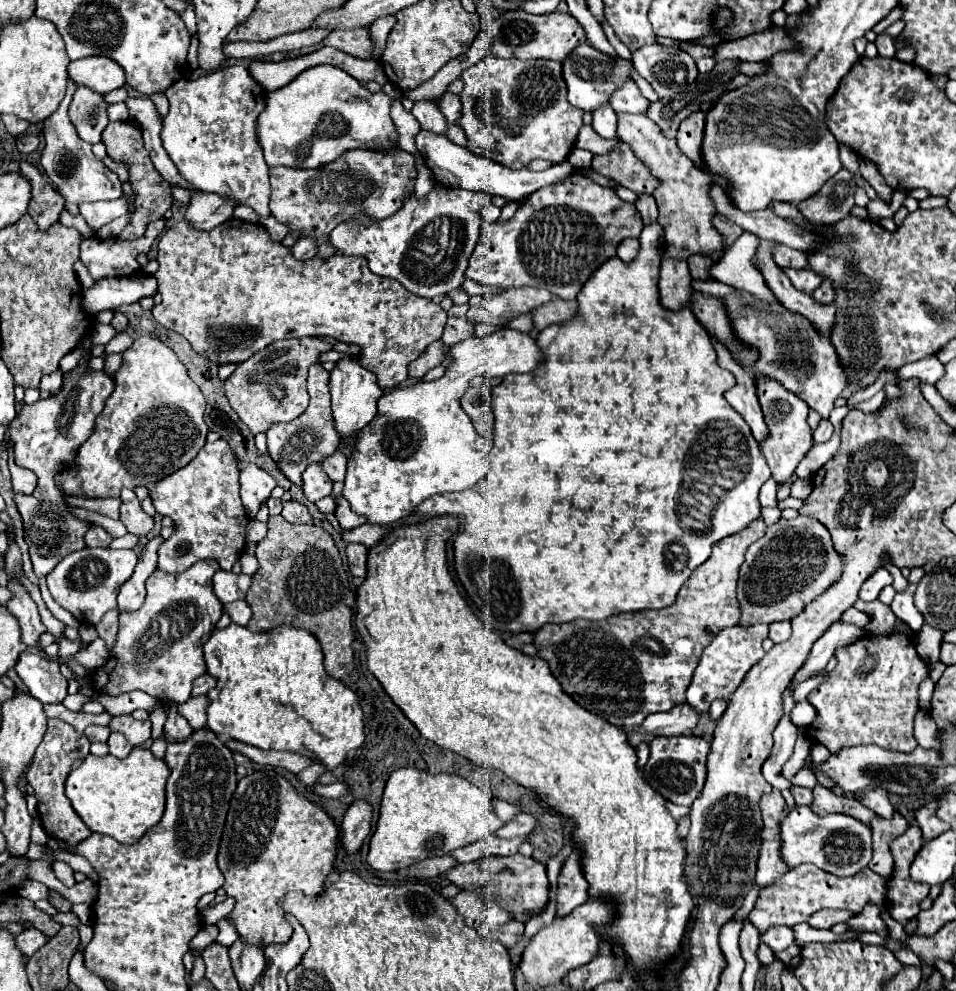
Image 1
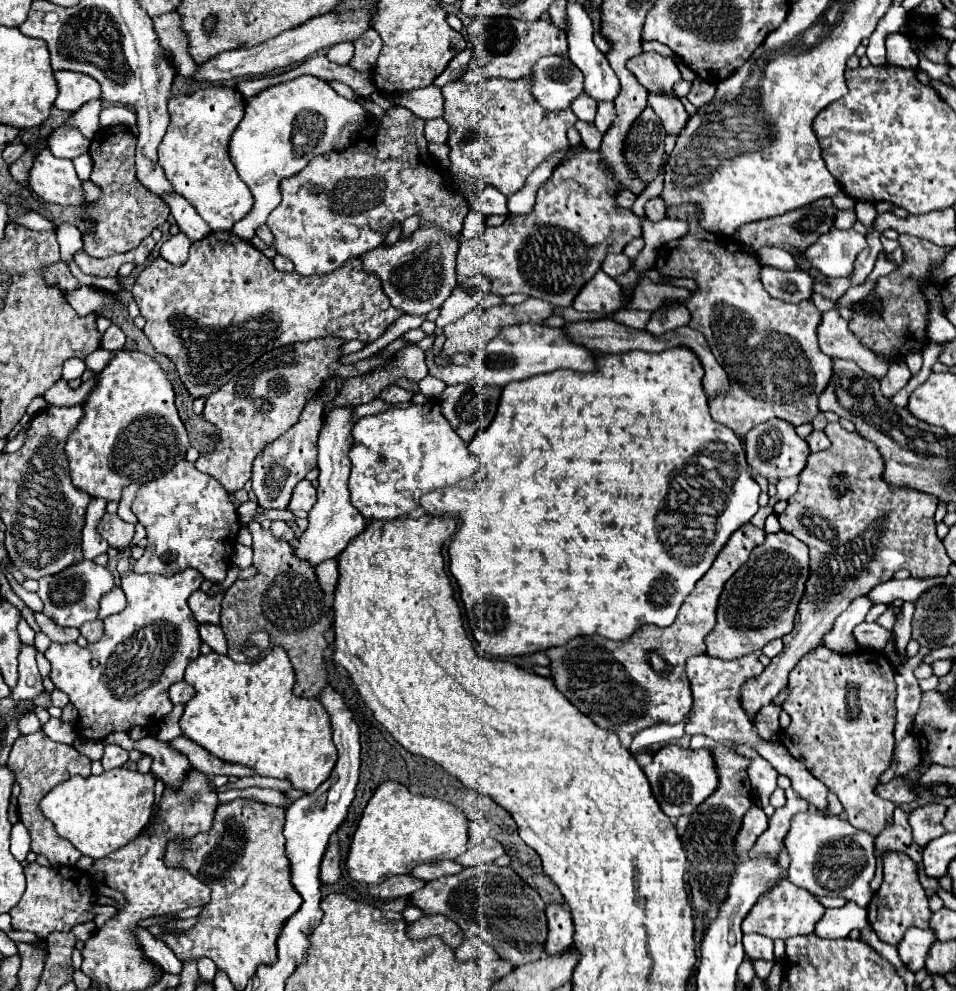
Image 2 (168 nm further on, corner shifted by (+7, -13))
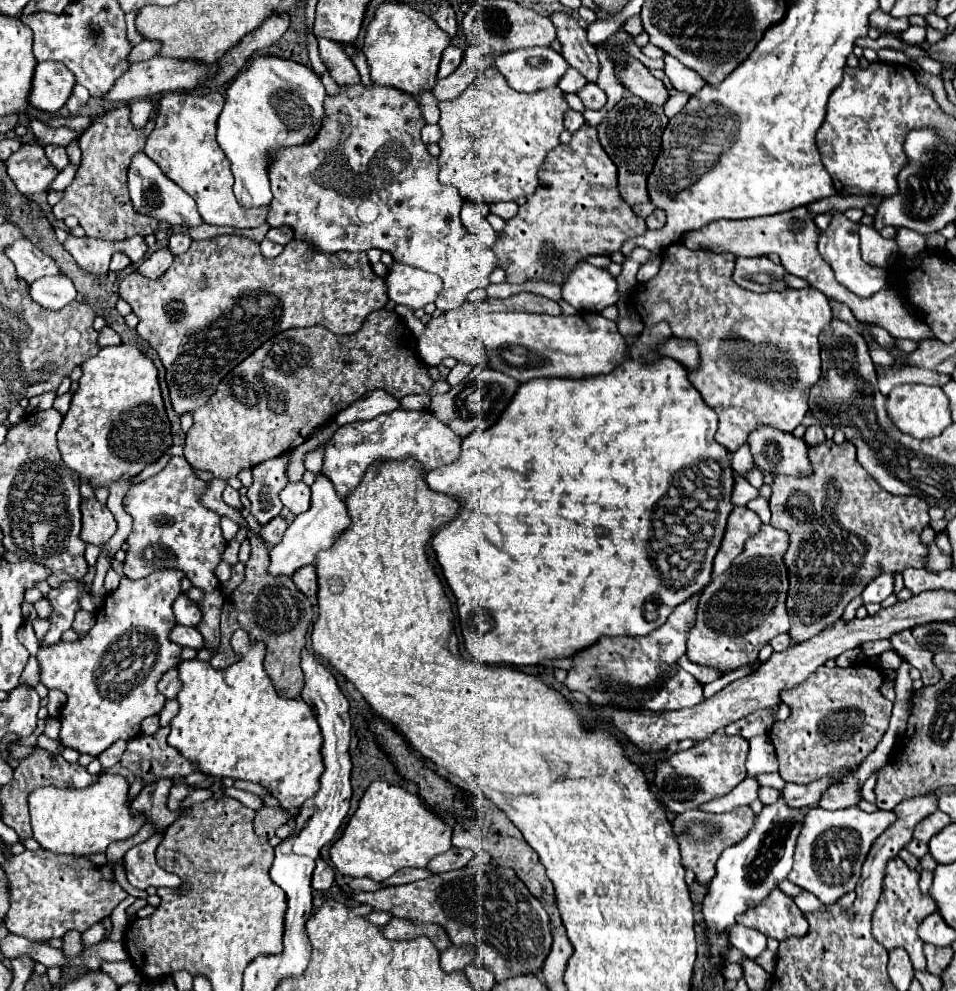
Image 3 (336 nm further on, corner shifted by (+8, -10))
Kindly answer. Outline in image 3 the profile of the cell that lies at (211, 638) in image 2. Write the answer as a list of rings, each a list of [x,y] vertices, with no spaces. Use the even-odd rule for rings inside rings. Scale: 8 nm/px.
[[[176,625],[176,629],[172,629],[172,641],[176,641],[182,647],[204,649],[204,637],[202,637],[202,633],[196,627]]]

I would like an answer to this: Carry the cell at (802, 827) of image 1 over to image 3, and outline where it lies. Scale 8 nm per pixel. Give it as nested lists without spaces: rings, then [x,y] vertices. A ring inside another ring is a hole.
[[[810,807],[796,841],[794,867],[788,879],[800,885],[804,891],[814,893],[820,901],[826,901],[828,905],[836,903],[842,895],[854,891],[874,839],[882,835],[890,823],[894,823],[894,811],[878,809],[874,813],[864,813],[858,807],[838,811]]]

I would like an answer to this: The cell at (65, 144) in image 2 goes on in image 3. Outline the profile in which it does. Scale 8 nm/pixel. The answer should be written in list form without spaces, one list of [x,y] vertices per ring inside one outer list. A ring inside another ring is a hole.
[[[46,145],[44,151],[46,151],[48,159],[50,159],[52,163],[56,163],[58,169],[64,169],[64,167],[70,163],[70,161],[68,161],[68,155],[66,155],[66,149],[60,147],[60,145]]]

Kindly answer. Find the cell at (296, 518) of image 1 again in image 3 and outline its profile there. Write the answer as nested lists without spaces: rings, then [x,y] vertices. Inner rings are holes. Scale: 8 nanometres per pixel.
[[[274,517],[272,521],[268,521],[268,523],[262,527],[260,535],[262,535],[270,545],[276,545],[276,543],[280,543],[286,527],[288,527],[288,523],[286,523],[282,517]]]

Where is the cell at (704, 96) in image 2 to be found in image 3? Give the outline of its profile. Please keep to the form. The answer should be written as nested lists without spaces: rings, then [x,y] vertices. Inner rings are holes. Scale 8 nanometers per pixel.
[[[674,93],[670,99],[668,99],[668,105],[664,107],[664,113],[666,113],[666,117],[668,119],[672,119],[686,103],[688,103],[688,99],[690,99],[690,95],[688,93]]]

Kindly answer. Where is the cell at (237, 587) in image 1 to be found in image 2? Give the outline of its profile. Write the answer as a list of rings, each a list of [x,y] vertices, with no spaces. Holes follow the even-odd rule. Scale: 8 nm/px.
[[[197,590],[189,596],[187,604],[193,612],[193,618],[199,624],[219,624],[219,612],[221,612],[221,600],[223,600],[223,592],[219,592],[217,596],[207,596],[205,592]]]

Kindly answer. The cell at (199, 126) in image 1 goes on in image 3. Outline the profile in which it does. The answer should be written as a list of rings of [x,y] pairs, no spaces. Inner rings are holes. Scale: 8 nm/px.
[[[208,91],[206,95],[166,93],[156,103],[160,115],[146,141],[144,153],[148,153],[148,157],[152,157],[158,167],[196,201],[202,221],[222,227],[262,225],[266,221],[264,209],[244,209],[238,205],[232,193],[234,177],[230,171],[230,161],[216,141],[216,121],[224,109],[224,95],[220,91]]]

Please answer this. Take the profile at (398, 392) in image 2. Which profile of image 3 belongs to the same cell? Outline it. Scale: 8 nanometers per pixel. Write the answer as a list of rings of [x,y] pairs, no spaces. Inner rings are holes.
[[[376,389],[372,393],[366,393],[364,397],[360,397],[360,401],[354,401],[350,407],[346,407],[344,411],[338,413],[336,423],[338,425],[346,425],[346,423],[354,423],[354,421],[364,421],[364,419],[374,419],[378,415],[396,411],[400,407],[398,399],[394,399],[390,393],[386,393],[384,389]]]

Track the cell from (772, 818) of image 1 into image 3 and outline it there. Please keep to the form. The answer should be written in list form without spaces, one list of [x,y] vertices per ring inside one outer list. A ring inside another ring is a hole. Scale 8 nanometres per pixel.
[[[748,805],[738,807],[734,811],[728,811],[728,813],[722,813],[722,815],[704,813],[704,811],[698,811],[698,809],[684,811],[682,815],[678,815],[672,821],[672,827],[676,829],[676,837],[680,841],[682,865],[694,869],[698,883],[708,883],[714,875],[714,865],[716,865],[720,853],[726,847],[740,843],[752,831],[754,823],[756,823],[756,813]]]

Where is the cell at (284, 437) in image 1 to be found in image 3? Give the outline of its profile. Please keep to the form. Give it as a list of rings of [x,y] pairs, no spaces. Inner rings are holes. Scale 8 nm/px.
[[[288,451],[288,453],[282,453],[282,455],[278,455],[278,457],[274,457],[274,459],[268,459],[268,461],[264,461],[264,463],[260,463],[260,465],[256,465],[256,467],[252,467],[252,477],[254,477],[254,481],[252,481],[252,485],[250,485],[250,489],[248,489],[248,499],[250,499],[250,507],[252,507],[252,515],[262,523],[262,525],[266,525],[270,519],[274,519],[276,515],[280,515],[280,511],[282,511],[282,501],[278,499],[278,493],[288,485],[288,475],[286,475],[286,471],[288,471],[288,463],[290,463],[290,455],[292,455],[292,451]]]

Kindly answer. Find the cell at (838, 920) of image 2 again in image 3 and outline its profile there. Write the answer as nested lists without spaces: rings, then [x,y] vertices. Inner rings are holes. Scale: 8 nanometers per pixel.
[[[802,891],[798,897],[794,897],[794,901],[796,901],[796,905],[798,905],[804,913],[816,913],[816,911],[826,909],[826,905],[824,905],[822,901],[818,901],[816,895],[806,893],[806,891]]]

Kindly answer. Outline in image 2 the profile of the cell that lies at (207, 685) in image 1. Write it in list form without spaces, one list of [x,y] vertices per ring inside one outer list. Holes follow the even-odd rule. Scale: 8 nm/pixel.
[[[177,682],[177,684],[171,684],[169,686],[169,698],[173,704],[185,704],[193,698],[193,686],[189,686],[187,682]]]

